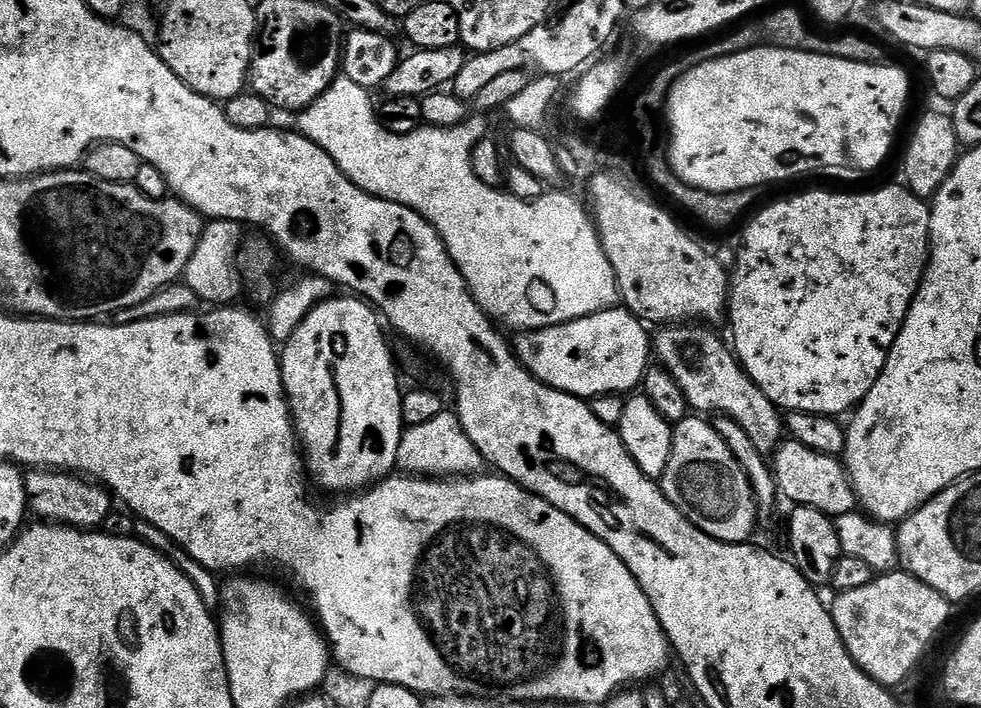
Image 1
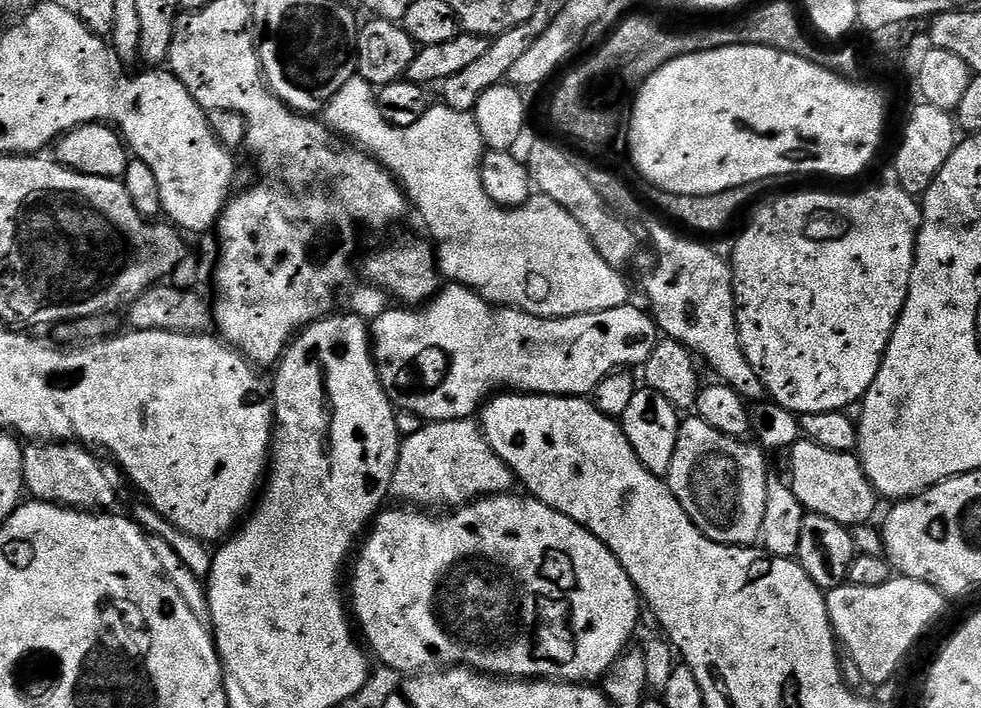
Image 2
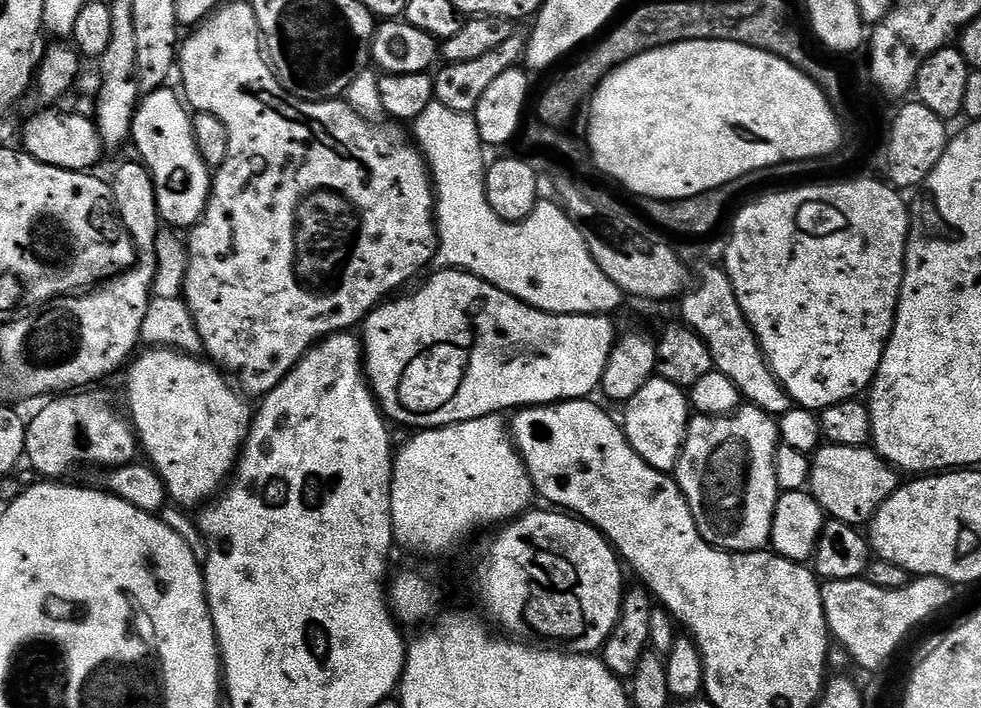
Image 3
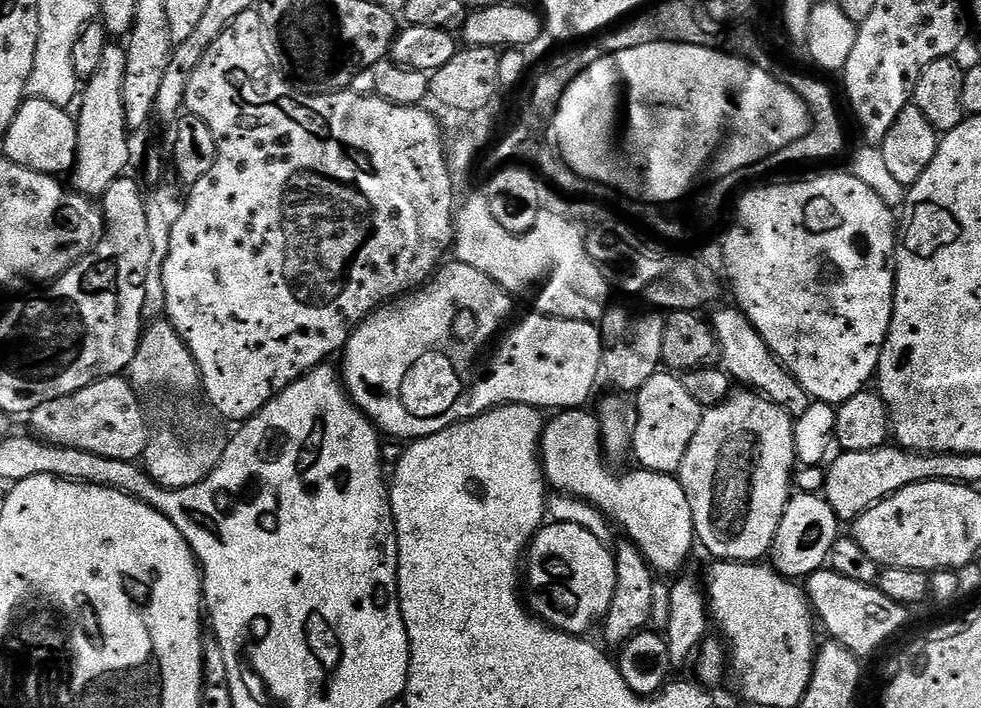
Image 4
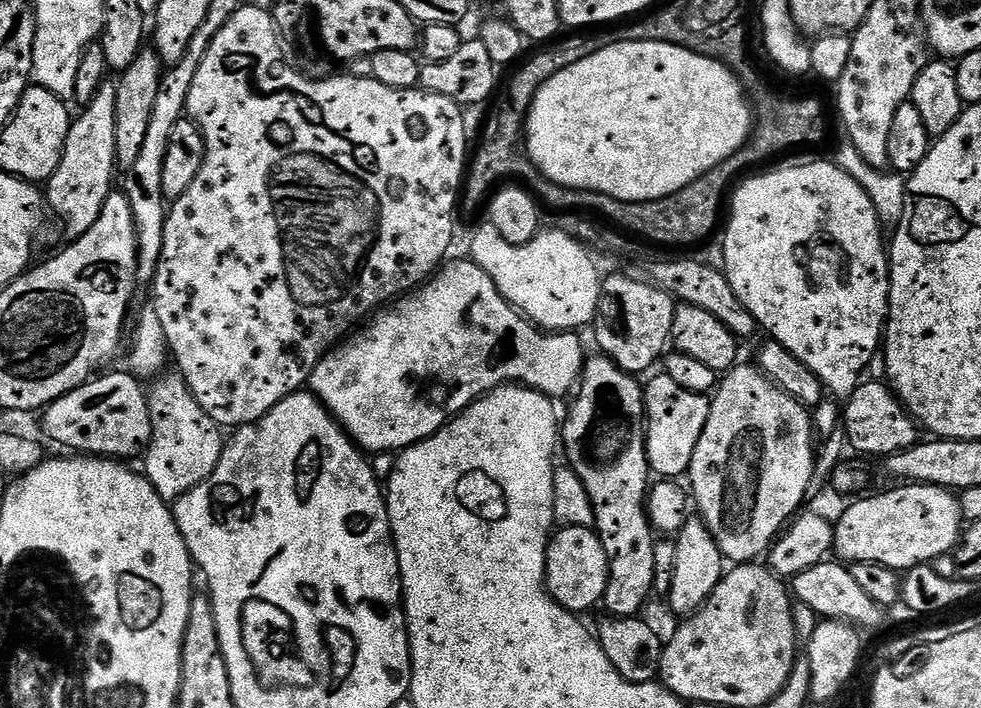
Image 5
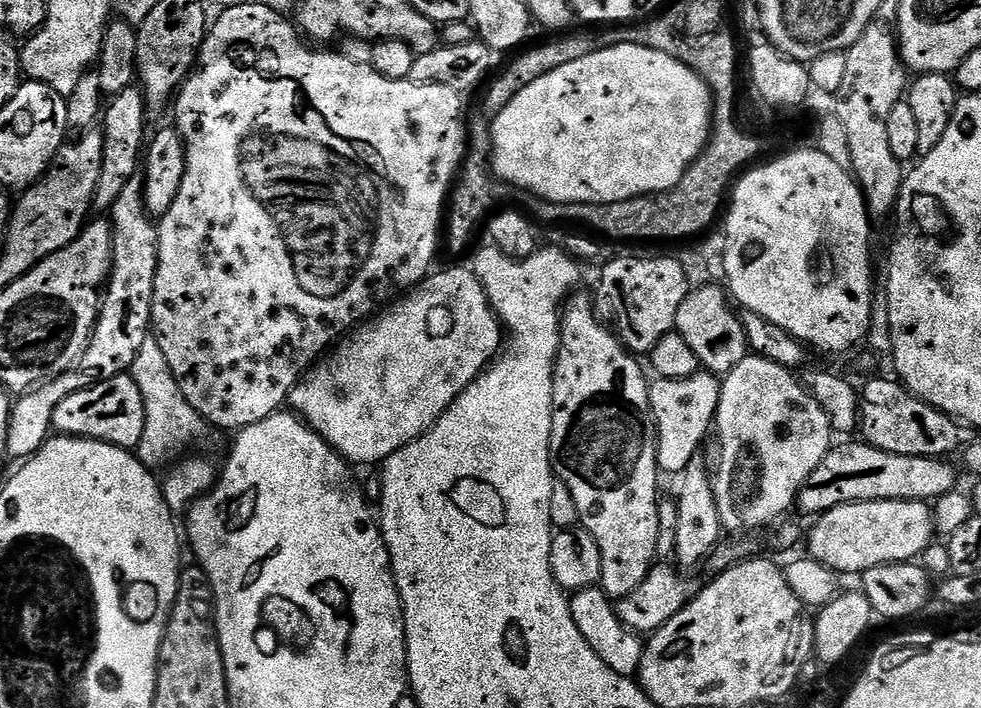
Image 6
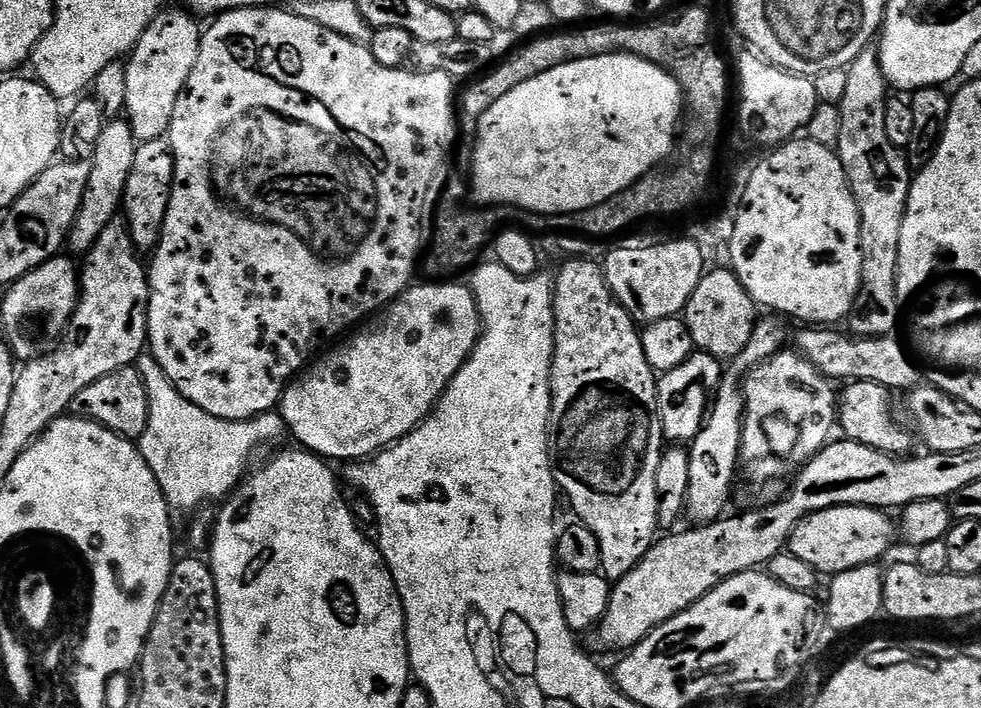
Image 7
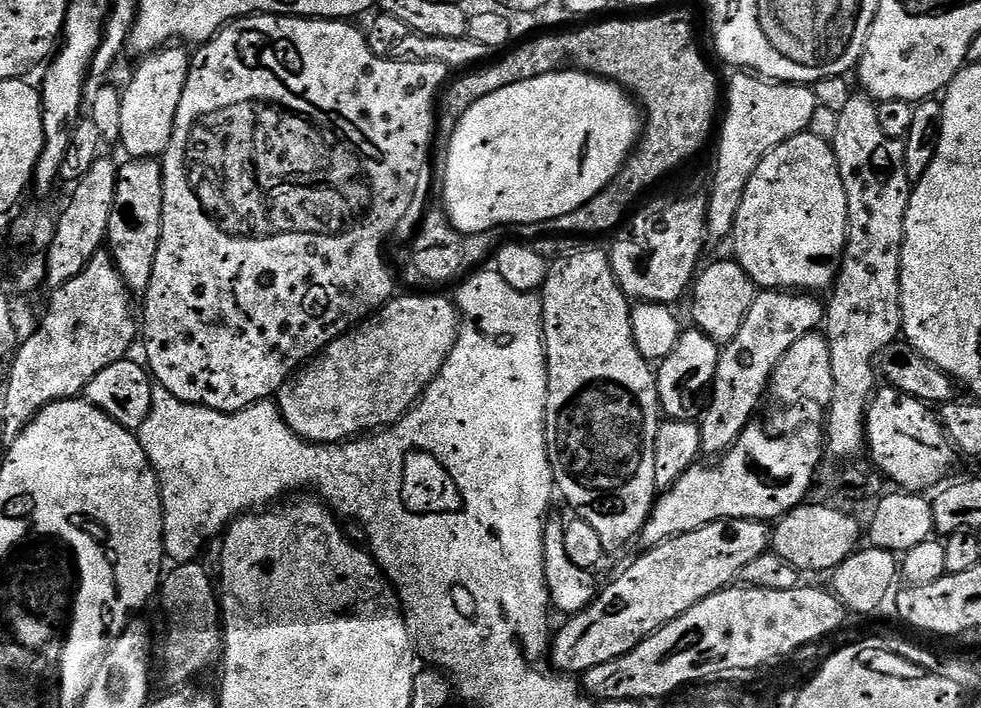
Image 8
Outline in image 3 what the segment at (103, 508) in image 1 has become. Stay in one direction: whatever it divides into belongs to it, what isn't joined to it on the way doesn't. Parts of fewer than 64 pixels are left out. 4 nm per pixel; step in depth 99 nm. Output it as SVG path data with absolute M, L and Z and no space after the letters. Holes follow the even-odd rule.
M96 390L57 395L45 403L49 404L33 420L27 421L24 455L40 475L37 477L64 478L79 464L93 464L99 470L121 468L137 459L138 441L131 423L116 413L106 397L92 391Z

